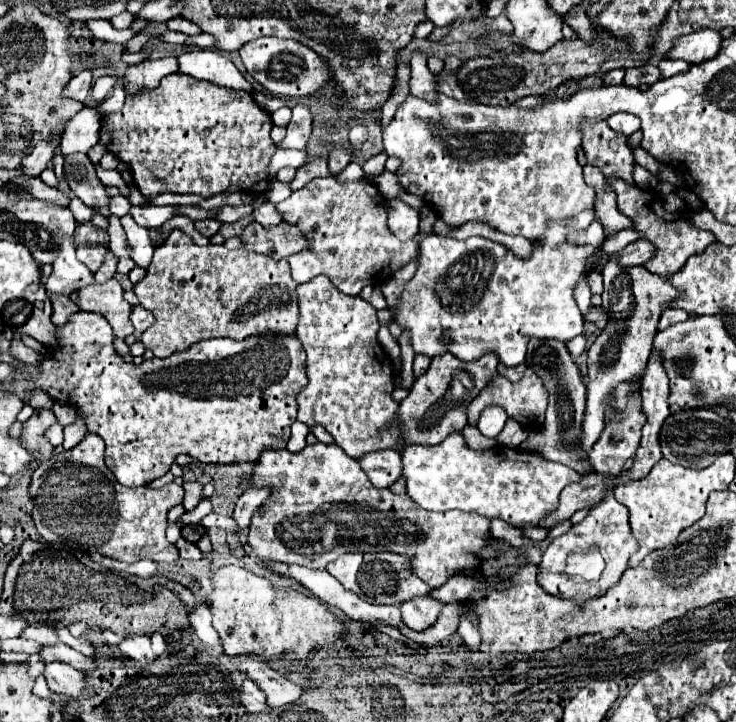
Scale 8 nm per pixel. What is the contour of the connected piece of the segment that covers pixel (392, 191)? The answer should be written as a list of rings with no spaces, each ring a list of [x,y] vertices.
[[[383,171],[377,179],[375,179],[375,185],[379,189],[379,193],[385,197],[385,199],[397,199],[399,193],[403,191],[401,183],[397,181],[397,177],[393,173],[387,173]]]

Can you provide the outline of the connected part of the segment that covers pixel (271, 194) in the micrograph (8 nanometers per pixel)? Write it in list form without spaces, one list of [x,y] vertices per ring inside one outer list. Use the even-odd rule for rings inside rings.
[[[277,179],[277,181],[271,183],[271,189],[267,191],[267,199],[269,199],[271,203],[277,203],[277,201],[287,199],[291,193],[293,193],[293,189],[289,187],[289,183],[283,183],[283,181]]]

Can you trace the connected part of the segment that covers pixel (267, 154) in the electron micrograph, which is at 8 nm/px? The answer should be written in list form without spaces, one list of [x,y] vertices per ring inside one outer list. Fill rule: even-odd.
[[[173,73],[163,77],[155,89],[127,95],[119,113],[103,115],[99,143],[131,167],[133,183],[145,197],[155,197],[159,193],[193,193],[209,199],[225,193],[231,185],[257,197],[269,189],[267,165],[275,153],[275,143],[269,137],[271,127],[271,115],[261,109],[247,91],[199,81],[185,73]]]

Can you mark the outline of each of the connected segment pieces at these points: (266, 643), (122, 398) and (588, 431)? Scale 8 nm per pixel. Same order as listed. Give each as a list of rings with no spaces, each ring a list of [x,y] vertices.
[[[223,565],[209,579],[213,591],[207,597],[207,605],[227,655],[253,653],[263,659],[277,659],[287,653],[291,659],[305,659],[309,651],[329,645],[345,631],[329,607],[317,597],[307,597],[297,589],[275,587],[273,581],[239,565]]]
[[[77,311],[69,323],[65,327],[57,327],[57,335],[61,337],[61,345],[57,349],[43,349],[43,363],[39,367],[25,367],[25,369],[17,369],[17,383],[3,383],[5,389],[17,393],[23,403],[29,401],[29,393],[31,389],[37,385],[43,391],[47,391],[51,395],[51,399],[59,401],[59,403],[67,403],[67,405],[75,405],[79,409],[85,411],[87,415],[87,429],[89,433],[97,433],[103,441],[105,441],[105,463],[107,467],[113,471],[113,475],[117,477],[117,481],[121,485],[127,487],[139,487],[139,485],[147,485],[153,479],[159,479],[161,475],[165,475],[175,459],[175,455],[179,453],[187,453],[191,455],[195,461],[201,463],[253,463],[261,457],[263,449],[281,449],[287,445],[289,439],[289,429],[291,423],[297,419],[297,393],[301,391],[301,387],[305,387],[307,375],[305,375],[305,351],[301,349],[301,343],[297,341],[297,337],[285,337],[285,335],[261,335],[261,337],[247,337],[245,341],[233,341],[233,339],[207,339],[207,341],[199,341],[195,345],[191,345],[185,351],[177,351],[165,359],[145,359],[141,365],[135,363],[125,363],[115,347],[113,347],[113,331],[109,327],[109,323],[105,321],[105,317],[97,315],[97,313],[87,313],[87,311]]]
[[[605,265],[605,271],[601,271],[601,275],[605,281],[601,307],[609,319],[605,329],[597,335],[587,351],[587,409],[579,441],[579,449],[585,455],[591,453],[595,441],[607,425],[607,407],[613,403],[615,387],[621,383],[641,381],[651,355],[653,333],[657,333],[657,321],[665,311],[665,301],[669,301],[669,297],[677,297],[667,279],[655,277],[643,267],[621,269],[619,265]]]

